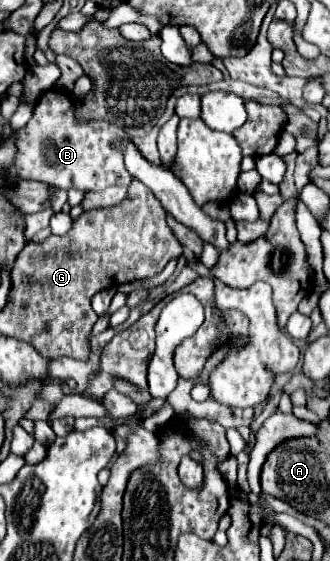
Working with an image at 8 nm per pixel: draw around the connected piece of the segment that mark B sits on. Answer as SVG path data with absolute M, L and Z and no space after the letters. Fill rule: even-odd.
M44 92L38 98L30 122L16 136L16 172L28 180L40 180L58 188L76 188L82 192L100 192L108 186L128 186L132 176L126 172L120 152L110 148L110 140L120 130L104 120L78 122L72 96L66 92Z

